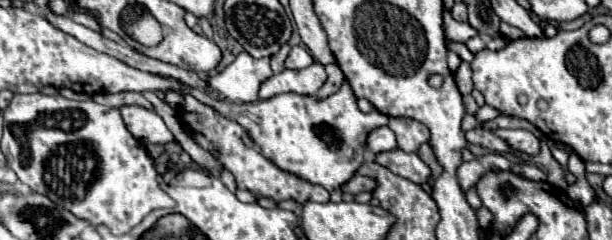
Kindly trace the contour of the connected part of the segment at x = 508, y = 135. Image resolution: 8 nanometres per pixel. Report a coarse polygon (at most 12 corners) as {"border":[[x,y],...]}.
{"border":[[493,130],[515,150],[539,154],[541,142],[527,130]]}

